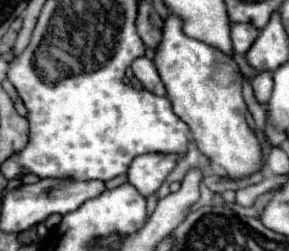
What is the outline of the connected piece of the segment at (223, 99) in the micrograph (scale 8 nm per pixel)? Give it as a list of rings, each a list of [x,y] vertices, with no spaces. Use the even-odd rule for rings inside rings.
[[[169,16],[165,26],[163,26],[163,40],[161,46],[155,52],[155,66],[157,72],[161,74],[161,80],[165,82],[167,88],[167,98],[173,104],[173,112],[189,126],[193,140],[197,148],[211,160],[211,170],[217,176],[223,178],[245,178],[255,172],[261,172],[265,162],[263,162],[263,150],[261,142],[257,140],[255,132],[249,128],[243,110],[247,110],[241,94],[241,82],[243,76],[235,64],[235,60],[227,58],[219,50],[213,50],[213,46],[205,46],[205,42],[197,42],[189,36],[183,34],[181,30],[181,20],[177,16]],[[215,78],[235,78],[229,84],[219,84]]]

